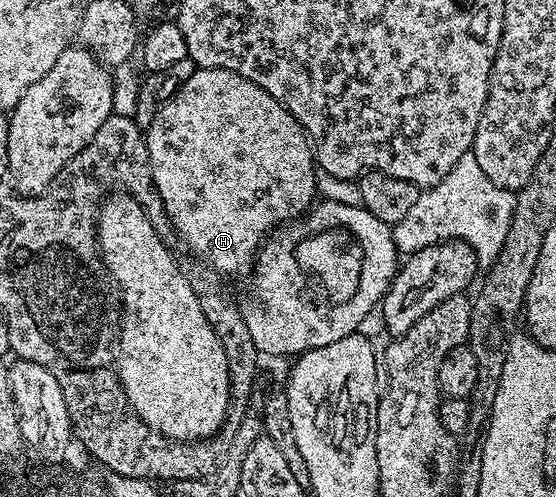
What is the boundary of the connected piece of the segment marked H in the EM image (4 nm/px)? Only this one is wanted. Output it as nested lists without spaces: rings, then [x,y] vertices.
[[[200,68],[196,70],[191,80],[187,80],[180,86],[175,96],[171,96],[171,100],[167,100],[163,108],[159,108],[155,120],[151,120],[144,135],[153,173],[153,183],[158,196],[161,197],[161,202],[165,205],[172,233],[174,235],[177,233],[185,241],[186,248],[191,253],[198,254],[201,257],[198,259],[219,275],[248,275],[253,269],[253,259],[256,258],[258,249],[267,235],[276,230],[278,226],[301,217],[314,205],[318,197],[317,175],[319,170],[315,165],[315,151],[309,137],[305,135],[305,129],[299,124],[299,120],[295,120],[295,116],[291,116],[291,112],[287,112],[287,108],[283,108],[283,104],[279,104],[279,100],[275,100],[275,96],[268,94],[259,84],[230,70],[202,70]]]

